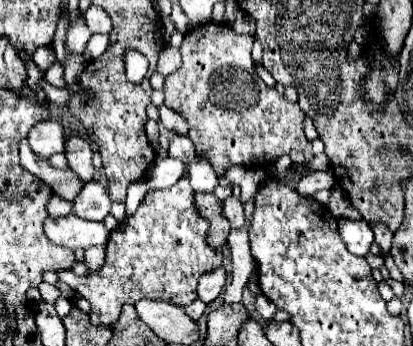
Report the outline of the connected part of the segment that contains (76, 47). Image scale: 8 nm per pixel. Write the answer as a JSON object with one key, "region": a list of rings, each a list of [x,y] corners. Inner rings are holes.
{"region":[[[79,16],[79,18],[71,24],[71,28],[69,28],[69,32],[67,32],[67,50],[73,52],[73,54],[83,54],[83,50],[85,50],[89,38],[91,38],[91,32],[89,32],[89,28],[85,26],[83,18]]]}

